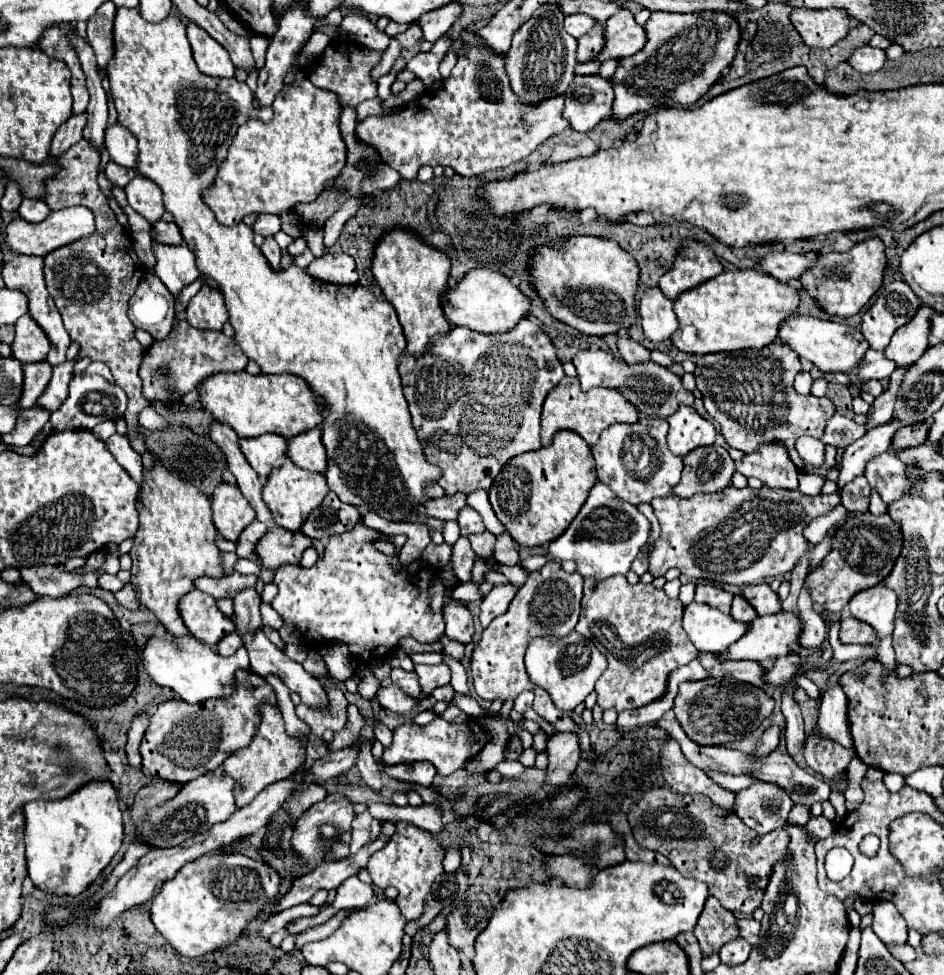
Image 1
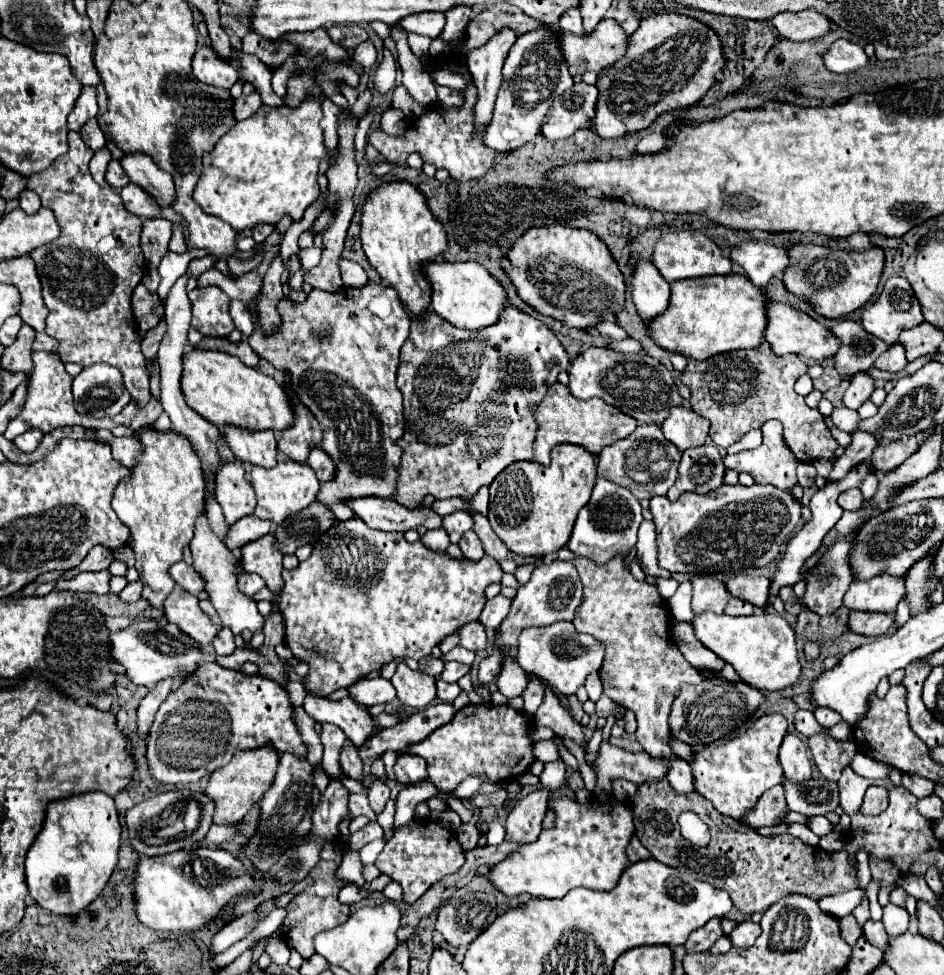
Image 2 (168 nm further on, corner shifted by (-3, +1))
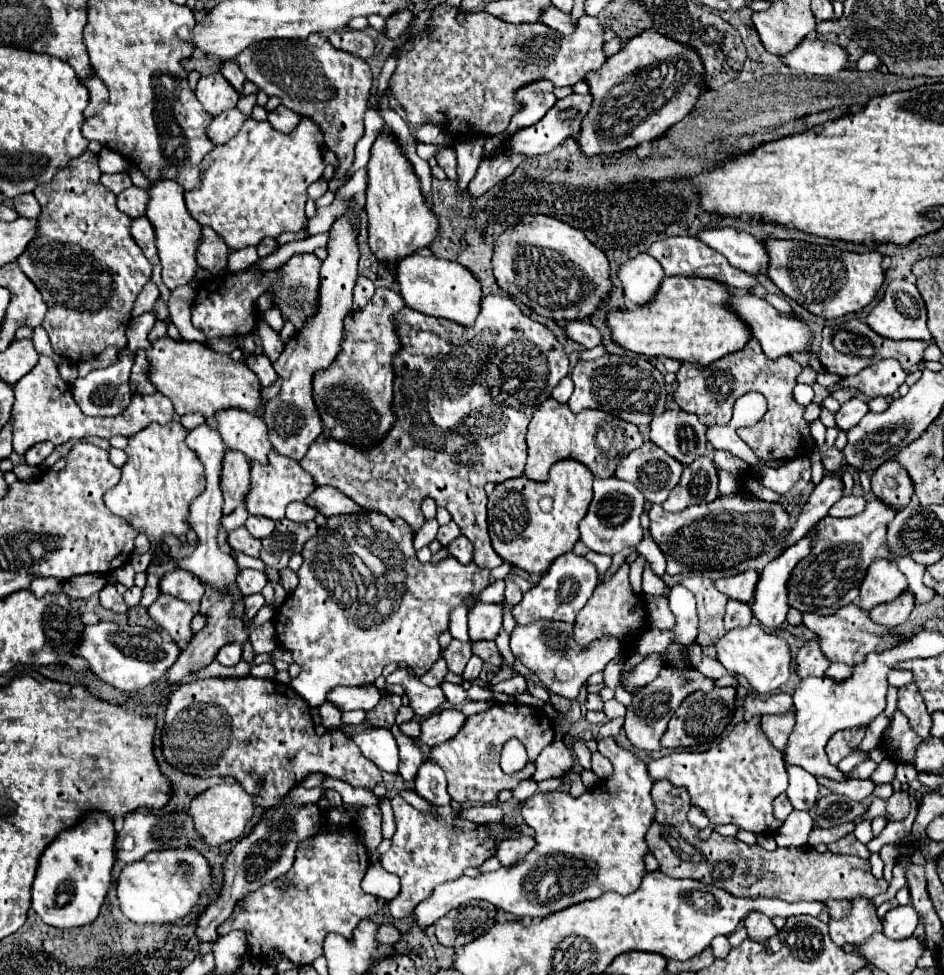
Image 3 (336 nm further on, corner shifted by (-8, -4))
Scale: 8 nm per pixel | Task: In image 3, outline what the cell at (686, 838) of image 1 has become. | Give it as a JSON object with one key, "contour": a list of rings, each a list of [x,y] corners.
{"contour":[[[653,781],[651,797],[657,807],[657,815],[653,825],[647,831],[647,845],[649,851],[657,857],[661,871],[673,879],[697,879],[709,885],[717,885],[719,889],[725,889],[727,893],[735,897],[777,897],[783,901],[825,901],[825,899],[853,899],[853,897],[875,897],[879,893],[885,893],[889,883],[881,877],[875,879],[871,873],[871,863],[869,859],[855,857],[855,855],[835,855],[835,853],[817,853],[813,847],[803,845],[803,847],[785,847],[785,849],[775,849],[775,851],[765,851],[759,845],[747,845],[741,843],[735,837],[719,837],[713,833],[709,839],[701,841],[697,837],[699,829],[693,827],[687,821],[687,811],[689,811],[689,795],[683,787],[675,787],[669,781]]]}

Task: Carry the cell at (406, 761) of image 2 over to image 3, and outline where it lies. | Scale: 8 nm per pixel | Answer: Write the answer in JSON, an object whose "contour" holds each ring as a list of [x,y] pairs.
{"contour":[[[397,725],[391,727],[391,733],[397,741],[397,747],[399,747],[399,757],[401,757],[401,765],[399,765],[399,775],[409,783],[415,779],[417,775],[417,769],[419,765],[423,763],[423,753],[417,745],[417,741],[413,741],[411,737],[405,737]]]}

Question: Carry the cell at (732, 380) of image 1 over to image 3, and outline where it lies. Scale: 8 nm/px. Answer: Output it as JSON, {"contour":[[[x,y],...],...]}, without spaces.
{"contour":[[[751,337],[745,349],[737,353],[729,353],[723,359],[713,361],[707,367],[681,363],[677,371],[679,387],[673,391],[673,401],[687,413],[695,413],[703,425],[727,425],[731,421],[733,403],[745,391],[757,391],[767,399],[767,413],[753,427],[739,427],[737,435],[761,457],[763,461],[791,461],[795,457],[807,457],[815,443],[809,433],[809,425],[803,419],[805,407],[793,401],[795,377],[801,373],[801,365],[791,357],[769,359],[759,341]]]}

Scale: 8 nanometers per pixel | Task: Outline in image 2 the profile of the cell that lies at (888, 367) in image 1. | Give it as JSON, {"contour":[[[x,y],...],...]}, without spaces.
{"contour":[[[858,372],[852,376],[848,390],[844,392],[844,406],[858,410],[874,392],[874,378],[868,372]]]}

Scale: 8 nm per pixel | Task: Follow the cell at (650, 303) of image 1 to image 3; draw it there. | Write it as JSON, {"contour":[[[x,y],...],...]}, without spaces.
{"contour":[[[639,253],[619,267],[617,277],[623,283],[625,307],[635,309],[637,305],[645,305],[647,301],[651,301],[651,297],[655,297],[659,281],[665,277],[665,273],[653,257]]]}

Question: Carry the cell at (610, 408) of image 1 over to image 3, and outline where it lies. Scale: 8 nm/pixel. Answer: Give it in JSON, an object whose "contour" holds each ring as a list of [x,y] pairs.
{"contour":[[[547,399],[539,405],[539,409],[533,413],[533,419],[527,429],[527,463],[523,475],[533,481],[547,481],[549,469],[553,463],[563,459],[575,459],[581,461],[589,471],[599,479],[609,479],[615,475],[615,469],[627,453],[633,449],[639,449],[643,445],[643,437],[639,435],[639,429],[615,415],[609,415],[599,409],[587,409],[581,413],[571,413],[571,409],[555,399]]]}

